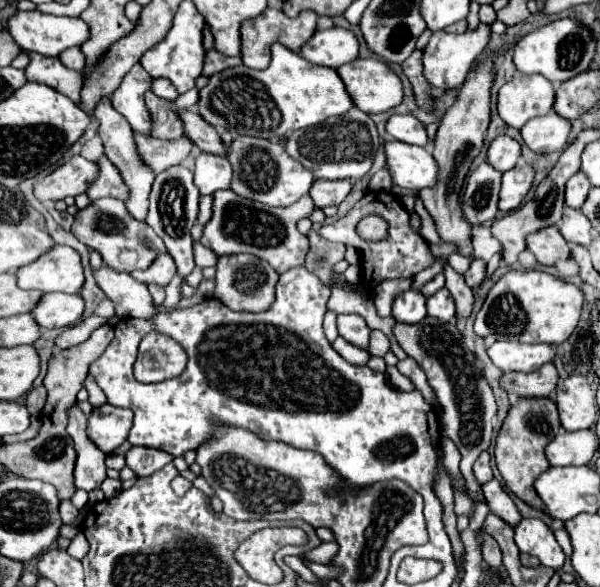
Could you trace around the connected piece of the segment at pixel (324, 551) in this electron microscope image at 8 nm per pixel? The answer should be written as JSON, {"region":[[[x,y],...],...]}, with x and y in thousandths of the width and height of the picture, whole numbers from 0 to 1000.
{"region":[[[537,923],[533,930],[510,940],[508,949],[522,957],[545,963],[562,939],[563,927],[560,923]]]}

